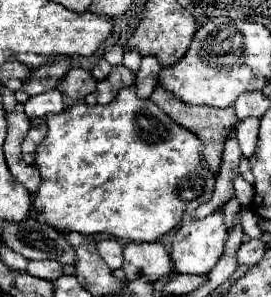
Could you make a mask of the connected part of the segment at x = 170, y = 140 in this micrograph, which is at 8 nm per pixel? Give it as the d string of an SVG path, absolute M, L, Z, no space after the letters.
M135 85L121 89L115 99L109 105L87 105L87 103L75 103L73 107L69 107L67 111L59 113L59 115L47 115L47 127L49 133L47 137L41 141L41 145L37 147L37 161L35 165L41 171L43 183L35 195L35 209L37 209L37 219L41 223L47 223L51 227L55 227L61 233L69 233L69 231L77 231L83 235L93 235L93 233L107 233L113 235L117 239L127 239L127 241L157 241L159 237L163 237L165 233L169 233L173 227L177 227L181 223L183 213L195 215L195 209L201 203L207 203L213 195L215 189L215 173L211 173L205 165L203 165L203 145L199 143L197 135L191 135L185 127L179 127L179 123L175 123L169 115L163 115L163 111L159 111L159 107L155 107L155 103L151 103L149 99L141 99L135 95Z

